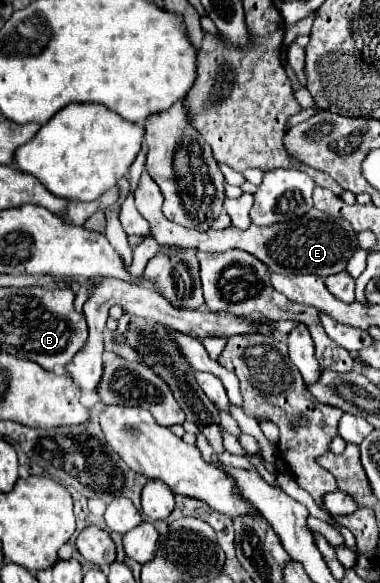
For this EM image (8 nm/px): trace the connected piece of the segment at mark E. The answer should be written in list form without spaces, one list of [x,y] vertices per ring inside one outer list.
[[[142,172],[138,188],[134,192],[136,208],[138,212],[150,222],[150,236],[162,244],[162,246],[178,246],[178,248],[196,248],[206,252],[226,252],[232,248],[244,250],[248,254],[254,254],[260,262],[264,262],[270,270],[278,274],[318,274],[322,278],[338,274],[344,270],[346,262],[350,260],[350,254],[354,248],[358,248],[356,232],[346,220],[330,218],[328,214],[322,214],[320,210],[310,210],[302,218],[294,222],[282,222],[278,226],[254,226],[250,224],[248,230],[238,230],[234,226],[224,230],[194,230],[184,228],[180,224],[174,224],[164,218],[160,206],[162,206],[162,192],[158,184],[150,178],[148,172]]]

